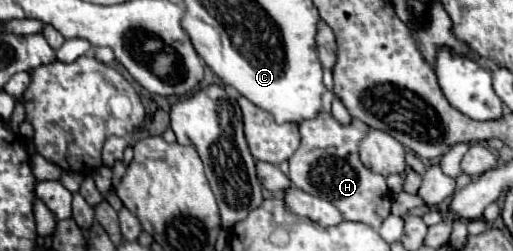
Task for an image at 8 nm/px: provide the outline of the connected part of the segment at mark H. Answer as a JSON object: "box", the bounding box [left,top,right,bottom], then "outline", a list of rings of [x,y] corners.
{"box":[288,112,392,230],"outline":[[[320,112],[318,118],[302,122],[302,142],[290,158],[288,178],[296,188],[332,202],[346,220],[364,222],[378,230],[384,218],[390,216],[392,198],[384,176],[370,172],[358,158],[358,142],[366,136],[366,130],[370,128],[358,120],[352,120],[350,126],[340,126],[332,114],[326,112]]]}

